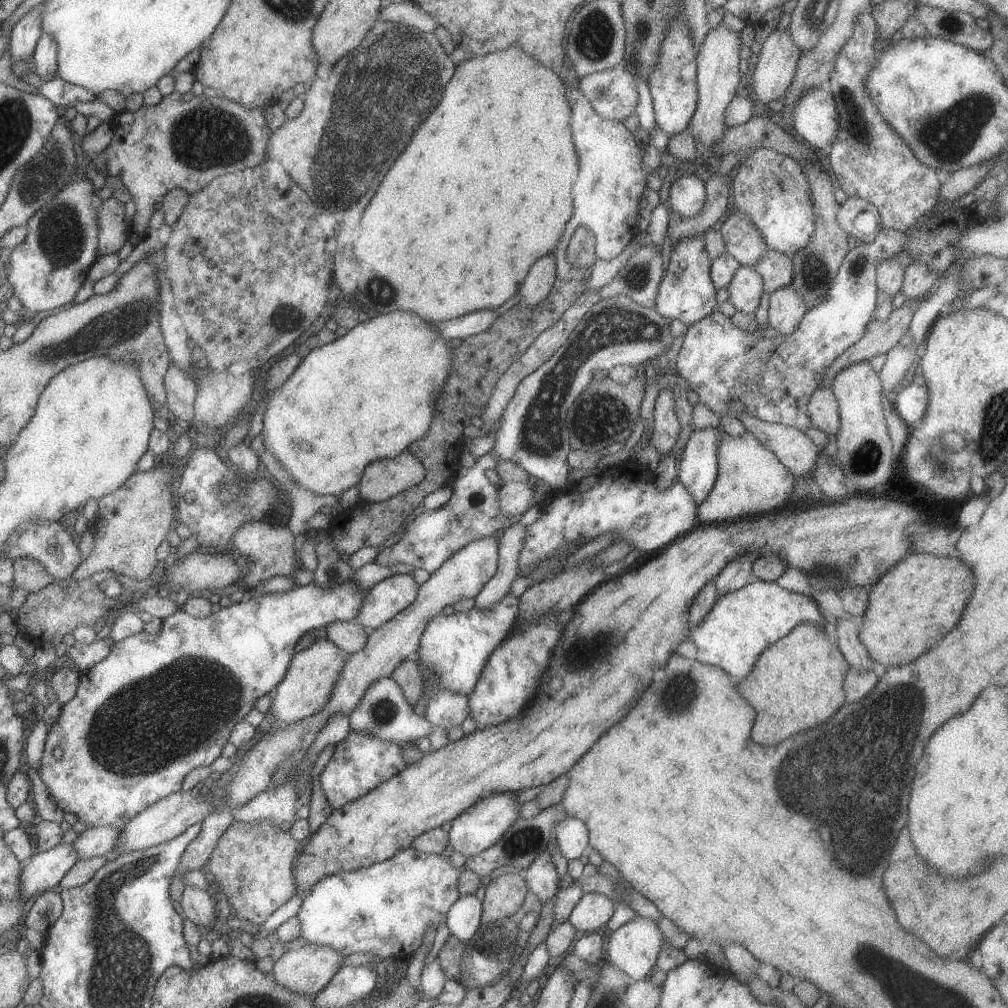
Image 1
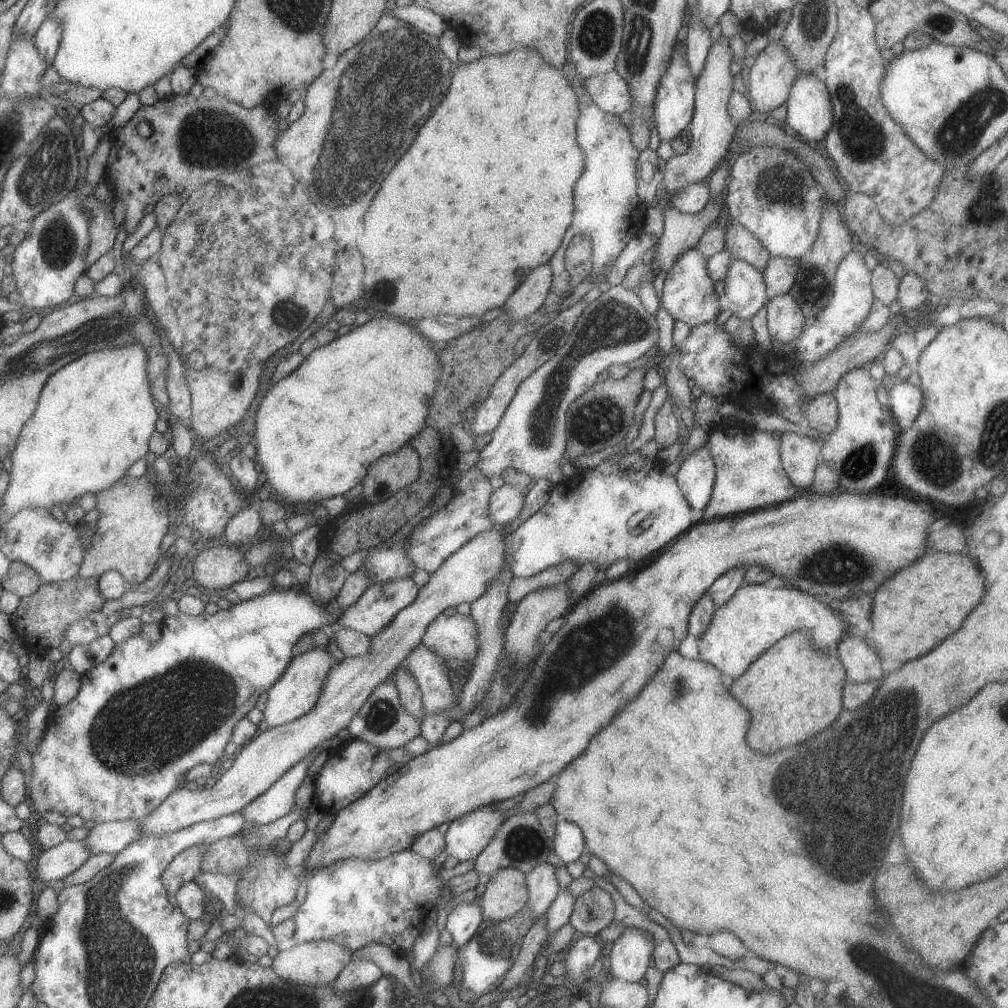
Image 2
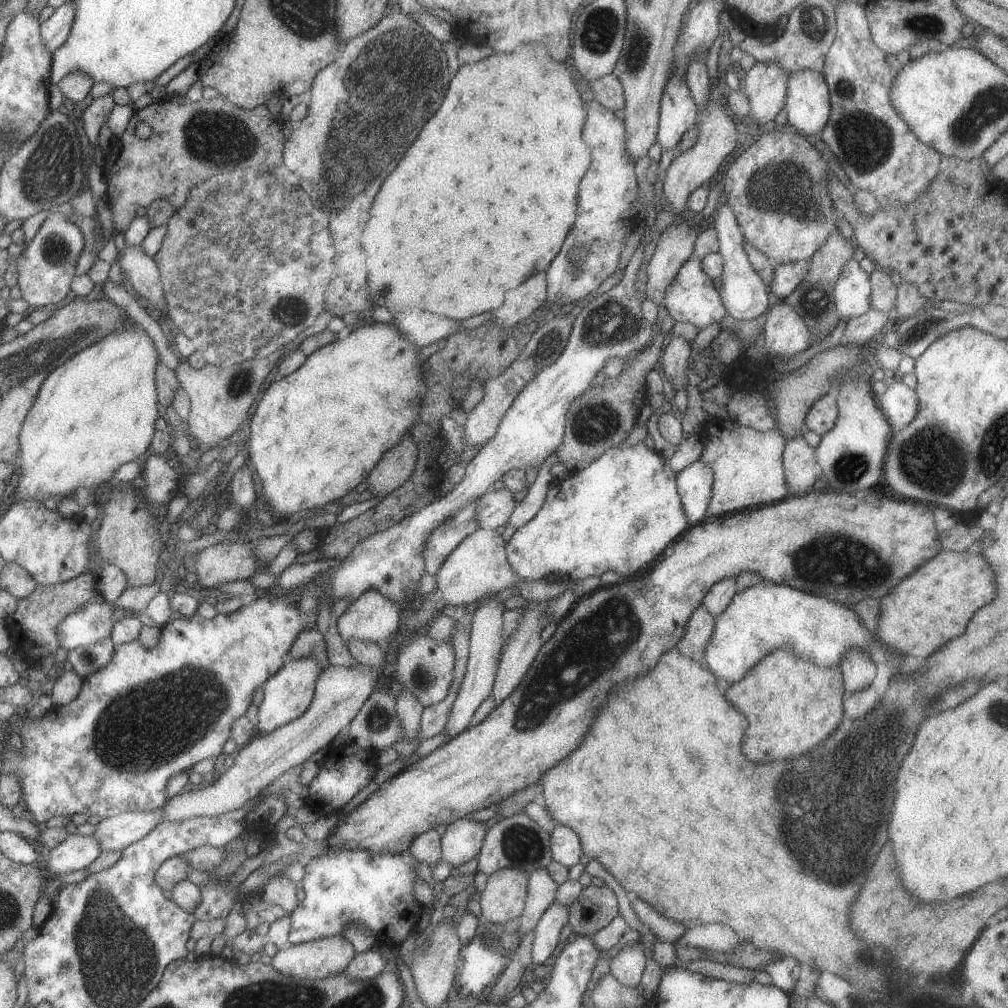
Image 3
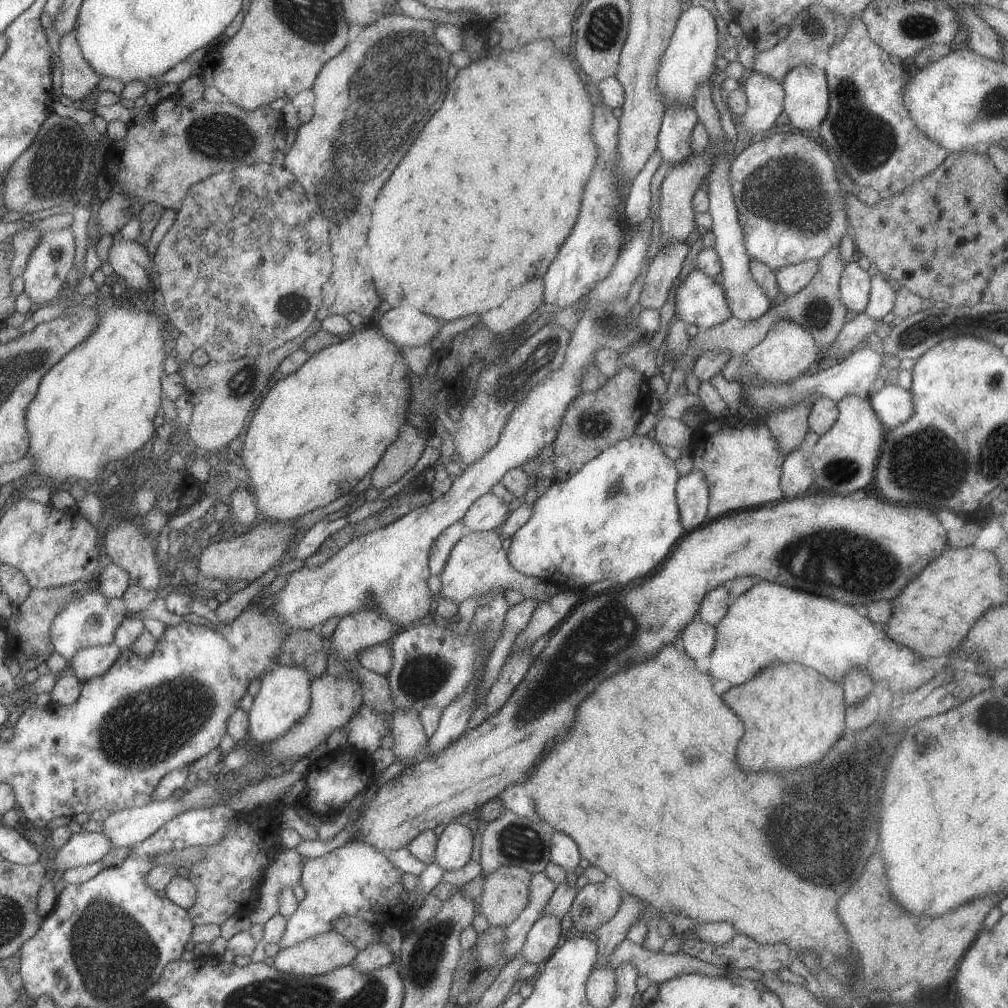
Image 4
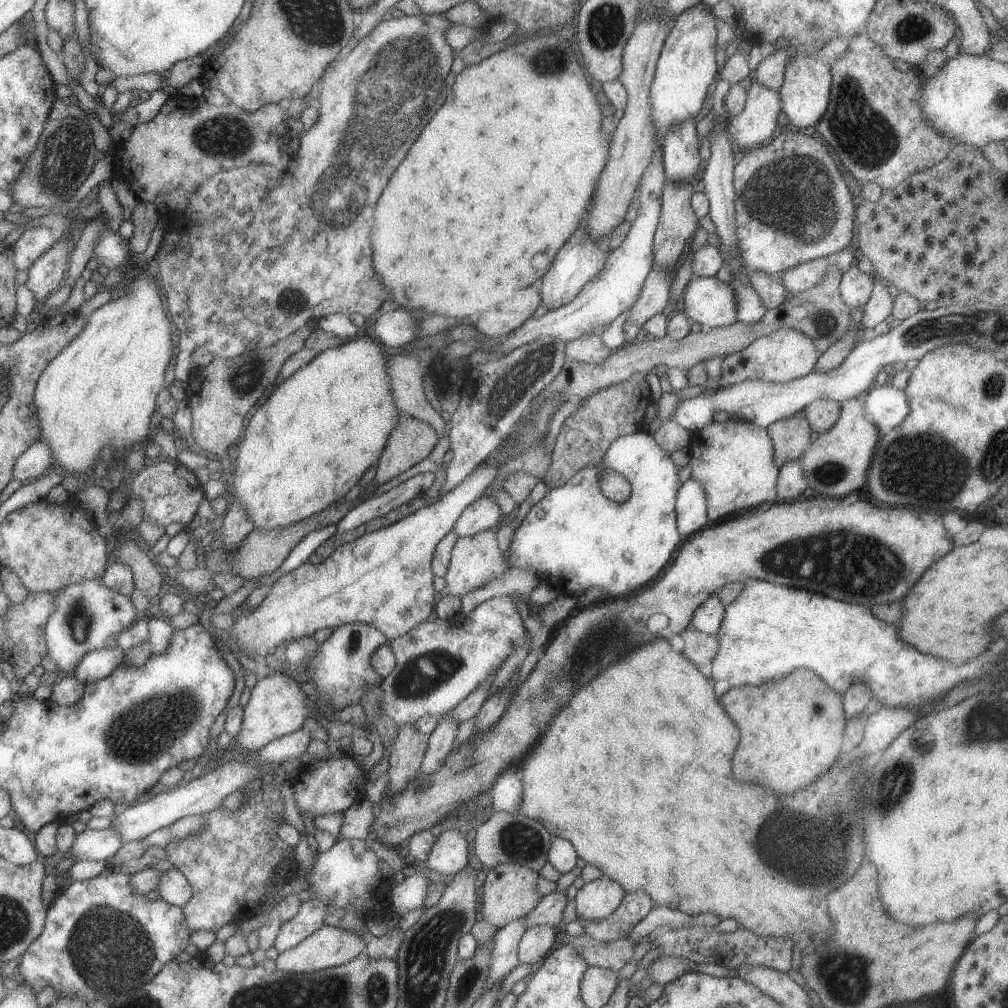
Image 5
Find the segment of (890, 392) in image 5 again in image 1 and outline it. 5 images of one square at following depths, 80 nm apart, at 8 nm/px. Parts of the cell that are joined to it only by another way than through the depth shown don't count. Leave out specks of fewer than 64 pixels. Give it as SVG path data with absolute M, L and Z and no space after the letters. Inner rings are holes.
M914 382L904 390L898 391L897 398L892 403L894 410L904 420L908 429L918 429L929 405L929 390L924 383L916 384Z

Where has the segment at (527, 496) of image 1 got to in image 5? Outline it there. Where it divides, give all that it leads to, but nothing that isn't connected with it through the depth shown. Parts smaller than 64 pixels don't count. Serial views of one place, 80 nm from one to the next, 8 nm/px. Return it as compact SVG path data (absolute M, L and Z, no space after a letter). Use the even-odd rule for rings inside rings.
M482 495L464 509L452 531L458 537L467 537L488 529L496 529L504 520L501 506L492 497Z

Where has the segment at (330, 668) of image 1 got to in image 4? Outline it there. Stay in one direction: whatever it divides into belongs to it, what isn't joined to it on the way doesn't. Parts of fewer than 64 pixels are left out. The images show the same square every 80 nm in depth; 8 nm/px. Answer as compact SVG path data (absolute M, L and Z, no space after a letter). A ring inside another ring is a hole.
M279 665L264 673L260 691L255 696L249 713L249 745L264 746L277 736L283 735L291 726L301 721L311 707L312 675L302 665Z

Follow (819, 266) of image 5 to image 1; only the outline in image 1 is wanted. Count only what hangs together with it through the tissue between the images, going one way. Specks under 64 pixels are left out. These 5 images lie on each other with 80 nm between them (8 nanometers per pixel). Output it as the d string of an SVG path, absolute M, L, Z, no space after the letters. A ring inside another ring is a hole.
M770 248L752 266L763 278L763 287L768 294L793 282L794 267L792 256Z

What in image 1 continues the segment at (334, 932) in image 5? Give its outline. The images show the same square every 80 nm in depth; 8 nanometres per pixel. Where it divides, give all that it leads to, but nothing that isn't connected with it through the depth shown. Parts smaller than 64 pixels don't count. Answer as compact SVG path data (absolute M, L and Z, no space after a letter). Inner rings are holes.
M310 943L286 951L273 965L273 975L276 982L292 992L314 997L333 979L333 976L342 968L343 955L330 947L323 947Z

